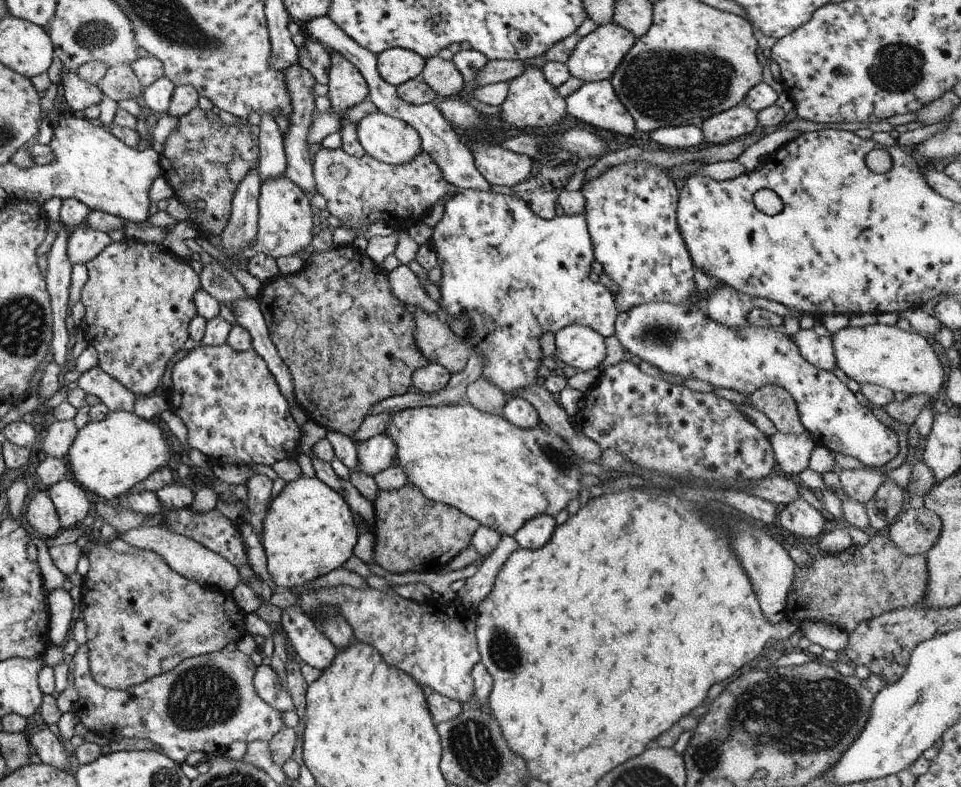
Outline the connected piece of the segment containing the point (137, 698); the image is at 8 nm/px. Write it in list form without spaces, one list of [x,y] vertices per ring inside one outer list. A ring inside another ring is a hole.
[[[86,644],[77,647],[72,656],[73,688],[77,692],[77,700],[72,704],[71,711],[78,721],[87,728],[87,731],[99,732],[104,737],[116,738],[115,734],[127,737],[143,738],[153,742],[161,748],[161,752],[173,760],[175,764],[182,765],[185,756],[191,752],[203,752],[209,757],[221,757],[227,752],[227,746],[233,740],[253,742],[253,740],[268,740],[283,727],[283,720],[279,711],[273,710],[269,704],[263,702],[255,692],[252,676],[256,666],[249,657],[237,649],[221,649],[209,654],[186,658],[167,672],[151,676],[141,684],[130,686],[125,690],[109,689],[96,684],[89,674],[89,654]]]

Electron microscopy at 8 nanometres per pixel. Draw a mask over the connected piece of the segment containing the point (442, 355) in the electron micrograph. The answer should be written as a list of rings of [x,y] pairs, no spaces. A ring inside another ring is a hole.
[[[430,311],[413,313],[413,320],[415,346],[428,362],[443,366],[449,374],[461,372],[469,360],[466,342]]]

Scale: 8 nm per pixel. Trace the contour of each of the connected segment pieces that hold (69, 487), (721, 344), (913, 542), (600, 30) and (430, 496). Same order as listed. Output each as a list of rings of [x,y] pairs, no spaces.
[[[68,475],[46,490],[55,507],[61,529],[75,528],[87,514],[93,514],[87,492]]]
[[[647,302],[618,312],[614,320],[614,336],[624,348],[627,357],[635,361],[649,362],[660,372],[665,372],[678,381],[703,380],[713,388],[727,388],[744,397],[765,385],[784,388],[797,406],[799,420],[816,446],[824,446],[837,457],[852,456],[865,467],[879,469],[897,455],[897,436],[887,428],[867,407],[855,399],[855,395],[835,375],[809,364],[797,350],[795,343],[786,334],[775,332],[772,327],[743,327],[733,330],[719,322],[713,322],[699,310],[699,306],[688,302]]]
[[[925,507],[907,508],[897,514],[884,531],[895,548],[907,556],[926,553],[937,542],[940,532],[939,516]]]
[[[605,22],[605,24],[595,27],[593,32],[579,39],[573,52],[571,52],[571,56],[569,56],[569,60],[564,64],[569,70],[569,76],[579,78],[584,83],[609,79],[617,68],[617,64],[621,62],[634,42],[635,36],[629,34],[629,30],[625,30],[613,22]]]
[[[462,402],[451,406],[417,406],[413,408],[407,408],[399,410],[393,413],[391,420],[385,424],[383,430],[393,442],[395,442],[395,461],[394,463],[401,467],[403,474],[406,476],[406,482],[415,486],[417,490],[427,500],[446,504],[447,506],[456,508],[469,516],[469,518],[475,519],[481,525],[491,528],[500,534],[512,536],[512,534],[521,528],[527,520],[533,518],[533,516],[541,516],[541,514],[549,514],[549,516],[555,516],[560,510],[565,510],[567,502],[571,502],[573,498],[576,498],[579,494],[579,490],[582,489],[579,480],[581,480],[582,472],[579,472],[575,468],[575,462],[580,460],[577,458],[571,448],[557,436],[551,429],[545,427],[541,429],[538,425],[535,428],[522,429],[513,426],[510,422],[507,422],[501,415],[485,414],[485,412],[479,412],[476,408],[473,408],[468,402]]]

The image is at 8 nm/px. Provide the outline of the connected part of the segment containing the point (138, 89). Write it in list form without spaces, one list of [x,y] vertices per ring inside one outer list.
[[[122,63],[106,68],[105,74],[96,85],[102,95],[113,102],[129,98],[139,100],[143,89],[129,65]]]

